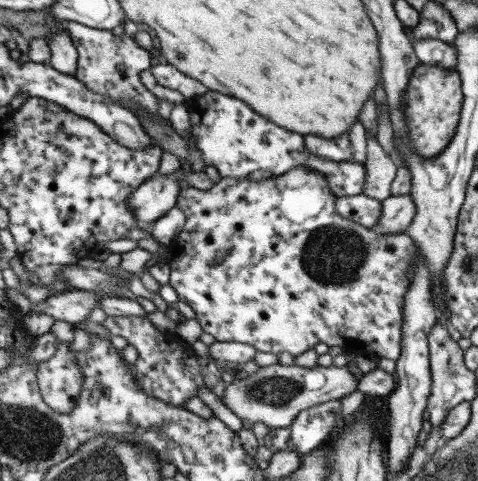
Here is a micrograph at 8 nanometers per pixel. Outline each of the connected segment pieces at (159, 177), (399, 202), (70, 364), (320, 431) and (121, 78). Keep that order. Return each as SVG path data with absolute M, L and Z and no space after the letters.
M158 172L145 181L129 200L129 206L139 219L137 226L145 228L149 222L159 220L173 207L177 207L182 190L177 172L167 175Z
M389 195L381 201L379 220L371 226L377 233L399 234L406 232L407 225L415 216L415 203L411 195Z
M59 343L54 355L41 362L37 380L39 380L42 396L51 408L55 408L61 414L73 412L73 408L77 406L77 400L79 400L79 394L83 392L83 386L85 386L85 373L81 369L81 365L77 363L76 351L71 348L71 343Z
M341 399L325 401L300 412L290 427L290 444L299 452L311 452L334 433L335 420L341 412Z
M68 21L68 32L71 34L71 38L76 44L79 54L78 72L75 78L85 84L90 90L98 94L103 94L104 96L109 96L116 104L129 108L128 104L134 102L134 104L136 104L133 106L135 109L137 109L137 107L143 107L143 109L151 111L156 118L164 120L157 113L157 110L159 110L159 100L153 96L153 94L143 86L143 82L139 80L139 73L143 73L151 67L151 62L153 62L153 60L151 60L152 56L150 52L147 52L145 48L141 48L141 46L135 42L134 36L129 37L124 34L115 36L111 30L91 28L77 21Z

